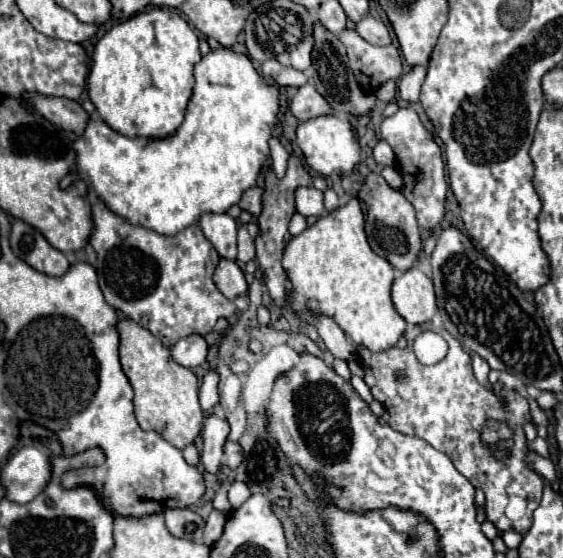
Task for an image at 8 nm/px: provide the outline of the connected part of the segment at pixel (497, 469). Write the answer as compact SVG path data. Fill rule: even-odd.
M431 323L415 325L413 329L407 331L407 341L409 345L405 349L391 347L379 353L373 353L363 345L357 347L359 363L365 373L363 379L371 389L373 397L385 405L389 413L389 425L399 433L417 435L425 439L437 451L451 457L457 471L463 473L473 487L485 493L487 519L499 531L517 531L525 535L525 531L529 531L531 527L531 513L537 509L543 491L543 479L525 463L527 441L525 441L523 425L531 421L527 399L517 391L503 387L503 383L497 383L495 389L483 387L473 375L469 353L443 327L435 327ZM427 329L439 333L449 343L449 351L445 359L431 367L421 365L413 353L415 337ZM395 371L405 371L407 377L399 381L395 379ZM487 417L497 421L509 421L511 427L515 429L515 445L507 461L495 459L481 443L481 427L487 421Z

